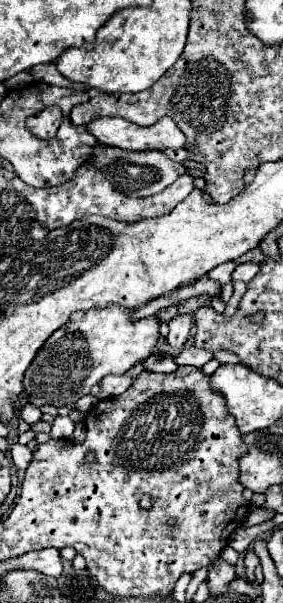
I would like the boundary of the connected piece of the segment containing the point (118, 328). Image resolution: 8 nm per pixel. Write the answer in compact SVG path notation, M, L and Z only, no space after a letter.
M112 305L108 309L72 313L70 321L52 337L48 337L44 349L36 353L32 365L26 369L26 401L34 407L72 407L80 397L88 395L90 389L98 385L106 375L122 375L136 363L146 361L160 337L160 321L158 317L148 317L134 323L130 321L130 313L130 309L118 305Z

